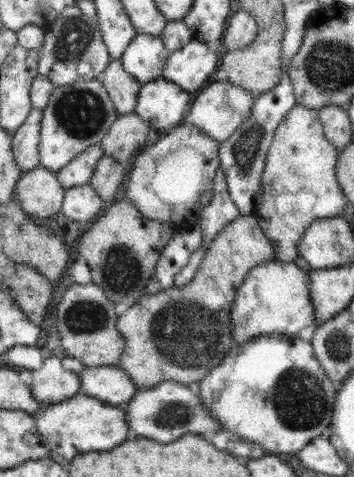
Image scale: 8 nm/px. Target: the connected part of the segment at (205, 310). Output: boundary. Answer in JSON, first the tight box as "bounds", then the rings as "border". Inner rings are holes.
{"bounds":[116,214,274,389],"border":[[[240,214],[240,216],[235,220],[226,223],[226,226],[222,228],[222,231],[220,231],[218,235],[216,235],[216,238],[214,238],[214,241],[210,243],[208,250],[204,253],[201,265],[198,267],[198,270],[190,284],[186,284],[186,286],[166,288],[156,292],[156,294],[145,293],[138,299],[136,304],[132,304],[128,310],[126,310],[121,316],[117,317],[116,328],[125,340],[125,349],[119,360],[119,367],[126,370],[126,374],[130,376],[130,380],[134,382],[138,389],[149,389],[162,381],[176,381],[180,384],[194,387],[195,384],[202,381],[202,379],[210,373],[210,369],[214,368],[214,365],[218,365],[222,359],[226,358],[233,346],[237,344],[232,338],[232,322],[230,322],[230,313],[232,313],[232,305],[234,304],[237,290],[240,288],[242,281],[244,281],[246,274],[250,272],[252,267],[258,266],[262,263],[267,263],[268,261],[273,261],[274,259],[274,245],[264,232],[262,232],[254,214],[252,214],[252,216],[242,216],[242,214]]]}

